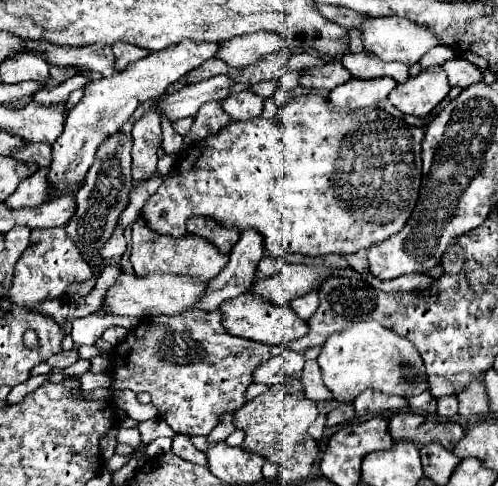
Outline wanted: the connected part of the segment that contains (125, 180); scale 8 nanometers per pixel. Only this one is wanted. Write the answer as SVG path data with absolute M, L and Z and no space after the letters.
M115 133L97 149L95 163L91 165L83 185L75 193L75 213L67 223L71 227L73 243L77 245L77 249L81 251L81 257L91 265L91 269L97 277L101 277L101 273L103 273L101 263L105 261L99 255L99 251L105 247L113 229L117 227L121 211L129 205L129 191L131 191L131 185L133 185L131 145L133 145L133 141L129 137L123 137L121 133Z

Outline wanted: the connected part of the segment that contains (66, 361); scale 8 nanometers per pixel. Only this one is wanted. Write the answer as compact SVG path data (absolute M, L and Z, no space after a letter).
M71 349L71 351L61 351L61 353L51 355L45 363L49 363L51 367L57 367L57 369L65 369L65 367L73 365L77 359L79 359L77 351L75 351L75 349Z

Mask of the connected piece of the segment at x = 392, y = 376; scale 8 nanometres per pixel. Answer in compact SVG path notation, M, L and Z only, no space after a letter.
M377 321L355 323L343 331L333 333L321 345L317 363L323 371L323 383L337 401L353 401L365 389L377 389L387 395L411 397L423 393L427 387L425 365L419 351L405 337L385 329Z

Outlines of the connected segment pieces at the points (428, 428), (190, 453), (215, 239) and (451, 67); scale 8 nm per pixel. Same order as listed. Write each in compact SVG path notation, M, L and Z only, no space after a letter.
M401 411L389 419L389 433L395 441L409 439L421 445L437 441L451 451L465 431L459 423L453 421L435 421L421 413Z
M177 433L173 437L173 453L177 453L179 457L183 457L183 459L187 459L191 463L199 463L199 465L207 463L205 453L199 453L199 449L193 447L191 435L187 435L187 433Z
M193 217L187 221L187 231L193 235L201 235L209 243L213 243L221 253L231 253L233 245L239 241L237 229L229 229L219 225L217 221L211 221L209 217Z
M451 59L441 65L449 77L451 87L469 87L475 81L481 81L481 71L467 59Z

